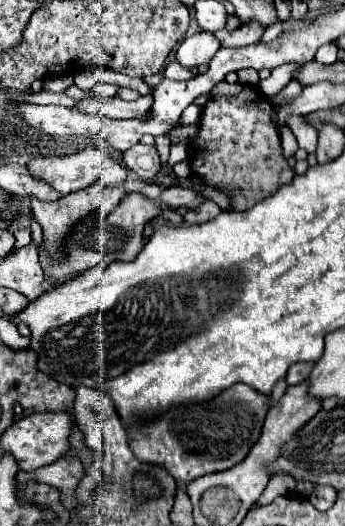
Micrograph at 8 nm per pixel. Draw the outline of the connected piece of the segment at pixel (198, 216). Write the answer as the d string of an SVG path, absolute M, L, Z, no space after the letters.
M205 200L203 204L199 204L197 208L193 208L193 210L187 212L183 216L183 222L185 224L203 224L203 222L215 218L219 212L221 212L221 208L213 200Z

